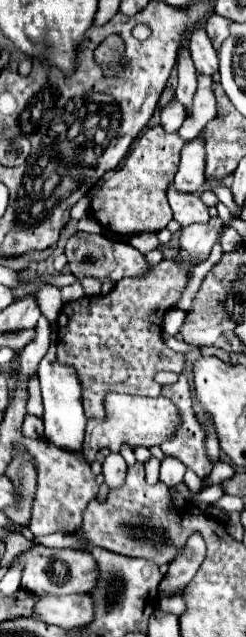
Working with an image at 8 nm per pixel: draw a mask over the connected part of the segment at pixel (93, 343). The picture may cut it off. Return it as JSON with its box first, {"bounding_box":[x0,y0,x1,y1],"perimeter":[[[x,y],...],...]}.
{"bounding_box":[57,217,221,419],"perimeter":[[[213,217],[211,223],[207,225],[189,225],[183,227],[179,233],[179,251],[175,257],[161,261],[159,265],[153,267],[153,271],[143,277],[143,279],[121,279],[111,293],[107,295],[95,295],[95,297],[81,297],[77,301],[65,303],[59,317],[57,317],[57,361],[69,367],[75,367],[81,379],[83,387],[83,407],[87,419],[91,417],[105,417],[105,395],[115,391],[115,393],[125,393],[125,395],[143,395],[143,397],[159,397],[159,385],[155,383],[155,373],[159,371],[173,371],[181,373],[185,369],[185,357],[171,351],[163,343],[163,317],[167,311],[171,311],[177,301],[181,299],[181,293],[187,285],[189,273],[197,263],[207,261],[211,247],[215,243],[217,231],[221,227],[221,219]]]}

